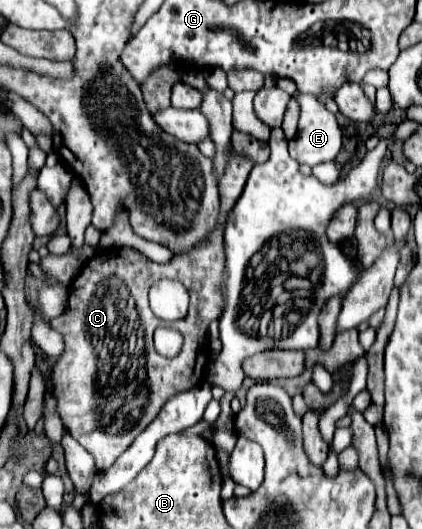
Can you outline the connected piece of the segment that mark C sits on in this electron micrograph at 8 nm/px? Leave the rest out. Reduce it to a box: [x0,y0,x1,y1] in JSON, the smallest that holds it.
[49,153,253,471]

